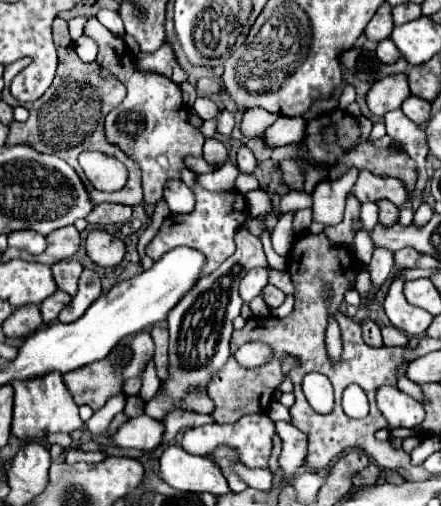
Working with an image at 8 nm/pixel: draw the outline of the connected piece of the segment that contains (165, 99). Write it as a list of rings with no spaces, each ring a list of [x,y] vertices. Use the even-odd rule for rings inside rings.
[[[88,16],[84,36],[98,44],[96,62],[114,74],[128,90],[124,102],[106,116],[106,140],[116,144],[128,158],[138,162],[142,170],[144,204],[156,204],[164,196],[164,186],[172,178],[180,178],[186,168],[186,156],[202,156],[202,132],[188,124],[186,106],[178,84],[160,74],[140,74],[134,66],[132,52],[122,38],[114,36],[96,16]]]

